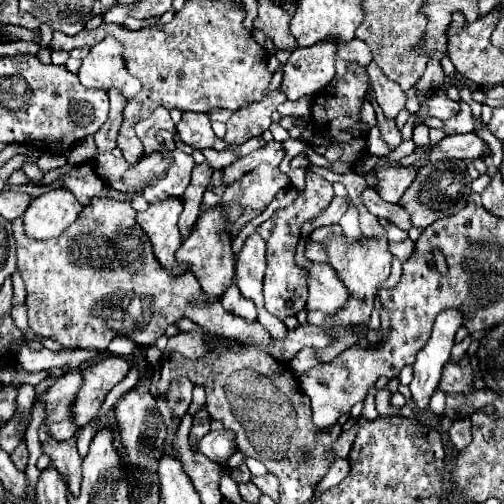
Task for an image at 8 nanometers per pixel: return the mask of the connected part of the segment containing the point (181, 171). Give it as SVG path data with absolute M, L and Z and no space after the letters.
M174 150L174 164L168 168L166 172L166 178L146 186L142 190L144 198L148 204L152 202L160 202L160 200L166 200L170 196L174 198L182 198L184 194L184 188L188 186L188 180L190 180L190 172L194 168L194 160L192 156L180 152L180 150Z

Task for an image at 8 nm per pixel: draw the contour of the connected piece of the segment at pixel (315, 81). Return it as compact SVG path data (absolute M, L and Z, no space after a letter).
M324 40L324 44L314 44L312 48L294 50L284 66L280 92L286 94L286 100L316 96L336 74L334 62L336 44L332 44L332 40Z

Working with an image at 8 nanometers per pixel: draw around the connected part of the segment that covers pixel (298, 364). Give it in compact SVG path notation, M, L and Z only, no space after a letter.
M306 348L296 354L295 358L290 360L290 368L297 373L293 373L294 376L301 376L306 370L320 365L321 362L315 357L313 348Z

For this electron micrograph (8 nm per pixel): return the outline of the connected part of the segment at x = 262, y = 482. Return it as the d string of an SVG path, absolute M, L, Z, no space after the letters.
M273 474L264 476L252 476L252 484L256 484L264 494L268 494L272 500L278 498L278 479Z

